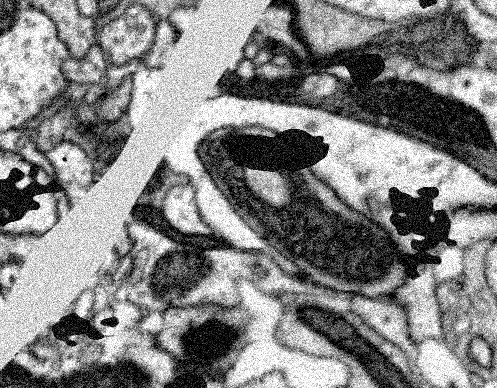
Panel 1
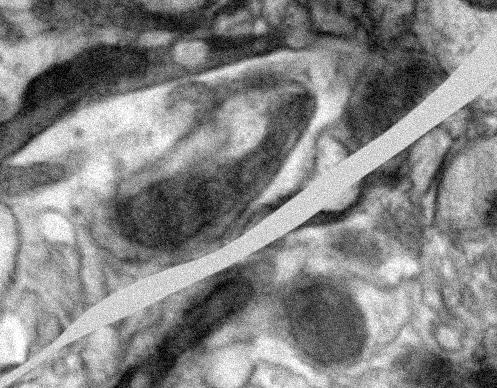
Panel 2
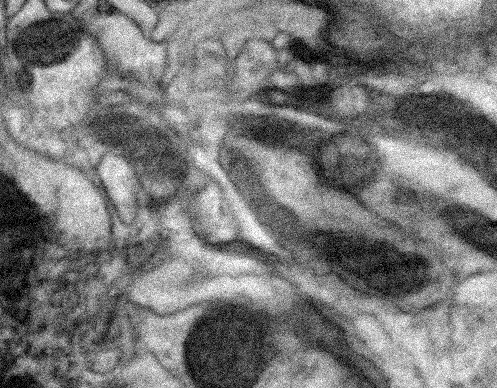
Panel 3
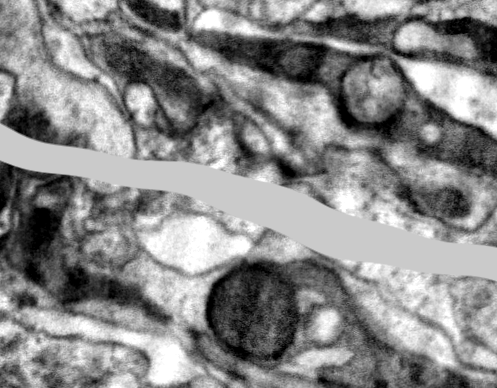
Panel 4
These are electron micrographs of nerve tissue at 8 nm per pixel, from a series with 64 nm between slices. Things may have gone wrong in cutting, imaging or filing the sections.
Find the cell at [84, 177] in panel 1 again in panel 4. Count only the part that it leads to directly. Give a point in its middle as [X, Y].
[140, 99]

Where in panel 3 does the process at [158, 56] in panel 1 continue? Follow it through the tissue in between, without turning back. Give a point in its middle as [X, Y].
[248, 77]

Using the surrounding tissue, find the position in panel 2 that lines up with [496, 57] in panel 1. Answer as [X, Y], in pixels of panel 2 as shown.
[11, 30]

